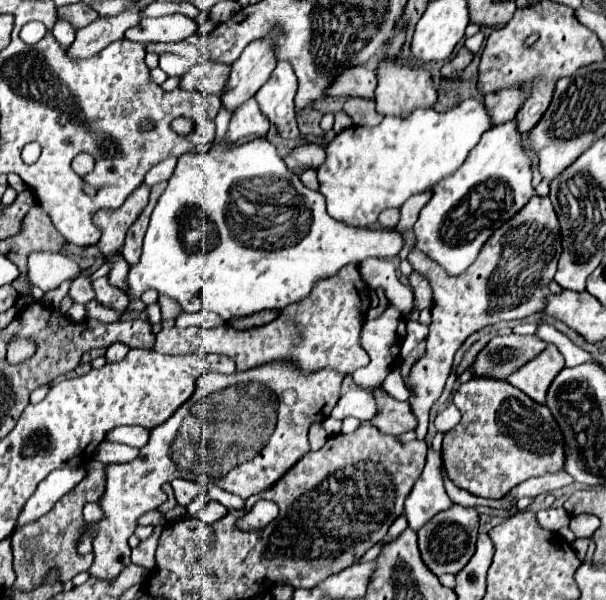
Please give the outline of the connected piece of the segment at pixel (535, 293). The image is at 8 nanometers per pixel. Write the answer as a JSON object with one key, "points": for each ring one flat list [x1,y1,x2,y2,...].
{"points":[[537,194,509,222,493,232,493,236,481,248,479,258,459,276,449,276,437,262,421,254,419,250,409,252,407,260,413,264,415,272,423,274,431,282,433,288,427,354,423,360,417,360,417,364,413,364,409,374,409,404,417,418,415,434,419,440,427,436,429,408,441,396,445,380,451,374,453,356,465,342,465,338,481,330,483,326,541,312,545,306,545,296,549,294,549,282,557,272,559,254,561,234,557,214,551,206,551,200]]}

